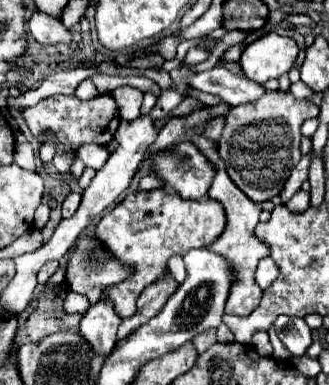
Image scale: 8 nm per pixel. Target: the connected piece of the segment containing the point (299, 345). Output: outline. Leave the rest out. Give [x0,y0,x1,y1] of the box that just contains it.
[275,315,311,357]

